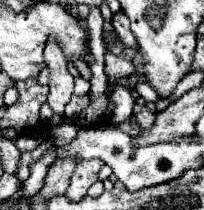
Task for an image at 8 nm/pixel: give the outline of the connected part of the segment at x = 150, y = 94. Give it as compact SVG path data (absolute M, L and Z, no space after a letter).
M144 81L136 85L136 91L138 91L138 95L144 97L146 101L152 101L152 103L158 103L158 101L160 101L160 97L156 95L156 91L154 91L148 83L144 83Z

